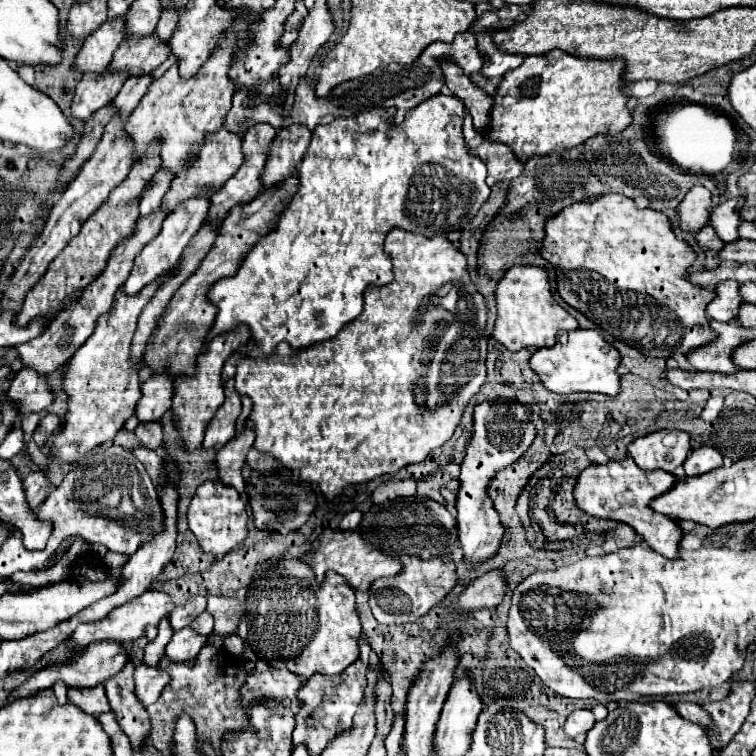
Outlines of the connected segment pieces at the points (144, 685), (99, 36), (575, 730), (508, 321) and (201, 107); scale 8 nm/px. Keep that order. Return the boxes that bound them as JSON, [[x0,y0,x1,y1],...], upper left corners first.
[[134,662,170,706],[74,18,124,74],[566,710,594,738],[492,266,578,350],[124,36,234,176]]

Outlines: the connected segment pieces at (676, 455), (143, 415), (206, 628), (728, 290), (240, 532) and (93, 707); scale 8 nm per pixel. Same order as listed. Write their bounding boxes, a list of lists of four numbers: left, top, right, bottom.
[[628,430,690,472],[136,374,172,424],[190,612,212,636],[706,280,742,322],[188,480,250,558],[68,684,110,716]]

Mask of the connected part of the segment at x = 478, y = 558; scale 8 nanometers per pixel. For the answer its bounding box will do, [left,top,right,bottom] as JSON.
[456,400,536,564]

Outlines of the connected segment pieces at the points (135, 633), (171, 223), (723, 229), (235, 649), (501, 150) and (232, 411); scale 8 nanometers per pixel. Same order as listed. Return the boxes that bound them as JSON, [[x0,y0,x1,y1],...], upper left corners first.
[[72,590,172,650],[122,194,210,296],[710,198,744,242],[224,634,246,656],[470,142,522,186],[202,378,242,450]]

